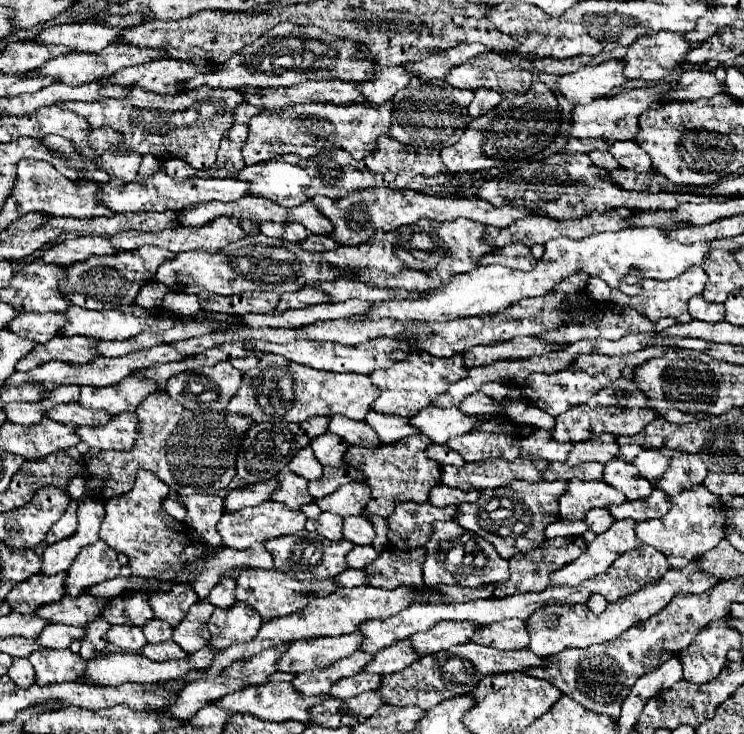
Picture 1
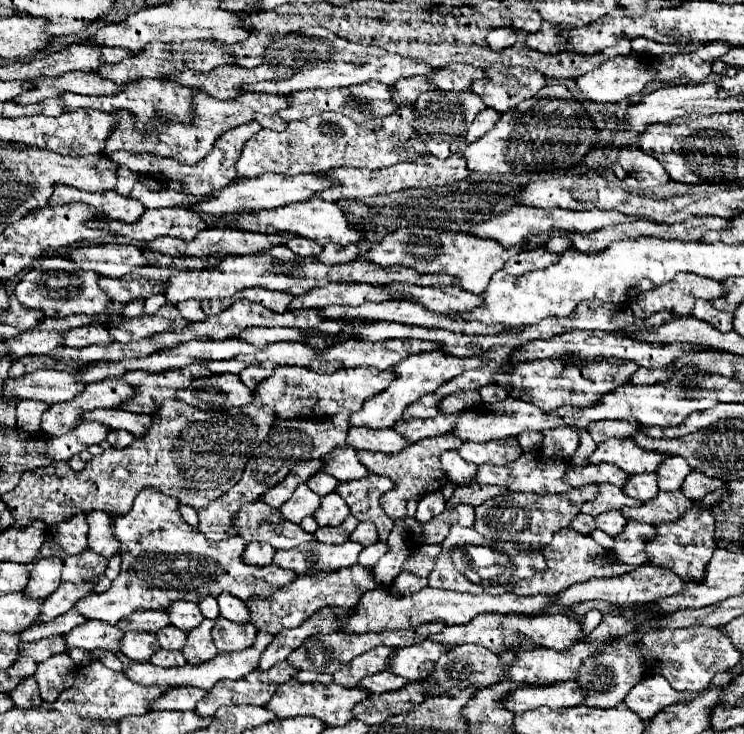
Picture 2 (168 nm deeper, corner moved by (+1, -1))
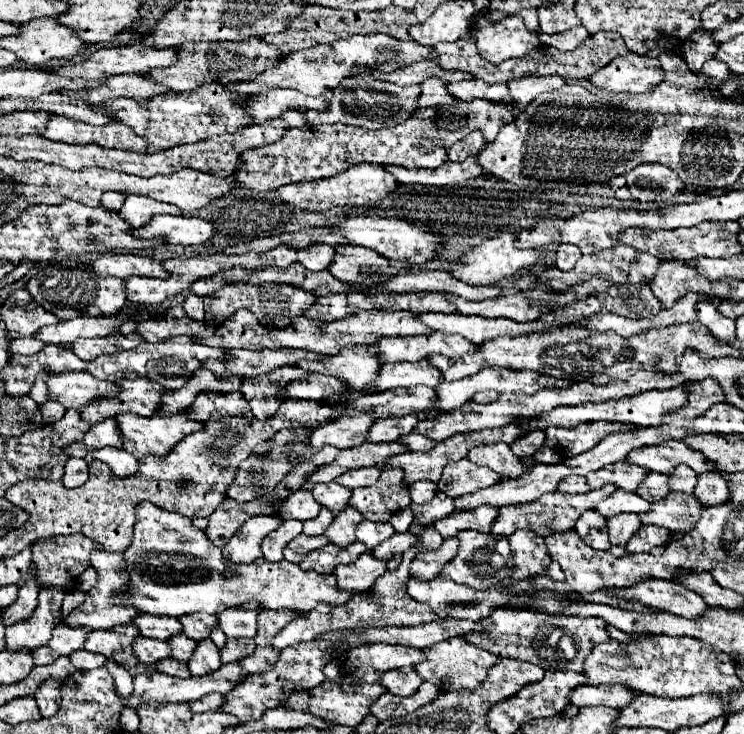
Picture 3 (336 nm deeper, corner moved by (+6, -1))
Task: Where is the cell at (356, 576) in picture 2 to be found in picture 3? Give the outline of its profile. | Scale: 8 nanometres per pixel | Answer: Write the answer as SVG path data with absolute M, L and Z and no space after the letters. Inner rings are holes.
M365 551L355 563L351 565L339 565L335 569L335 575L339 579L341 589L355 589L355 591L369 591L377 577L381 577L387 571L387 563L379 561L371 555L371 551Z

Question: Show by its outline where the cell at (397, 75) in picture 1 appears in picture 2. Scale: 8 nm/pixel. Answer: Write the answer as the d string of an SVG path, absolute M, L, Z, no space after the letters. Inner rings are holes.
M408 77L408 79L400 79L400 83L394 83L392 91L396 91L396 103L414 103L418 93L432 89L428 77Z

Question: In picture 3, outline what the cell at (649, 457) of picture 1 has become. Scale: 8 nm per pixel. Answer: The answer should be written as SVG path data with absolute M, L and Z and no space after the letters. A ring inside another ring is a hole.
M679 465L673 475L669 475L669 487L671 491L681 491L681 493L693 493L697 483L697 473L691 471L687 465Z

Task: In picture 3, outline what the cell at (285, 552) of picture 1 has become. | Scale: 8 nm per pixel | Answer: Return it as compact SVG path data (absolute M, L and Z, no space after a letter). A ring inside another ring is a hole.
M359 541L347 545L345 549L337 547L337 545L327 545L325 549L319 549L319 551L311 551L309 555L305 555L305 559L299 563L303 569L311 569L311 571L317 571L321 575L331 575L335 571L337 565L345 563L355 563L355 559L365 553L367 547Z

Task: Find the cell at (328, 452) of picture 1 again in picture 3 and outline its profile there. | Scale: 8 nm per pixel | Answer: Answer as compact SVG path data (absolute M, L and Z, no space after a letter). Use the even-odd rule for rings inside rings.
M363 467L363 469L353 469L353 471L347 471L343 473L341 477L337 477L335 481L343 487L349 487L349 489L359 489L359 487L369 487L371 483L377 483L381 475L381 467Z

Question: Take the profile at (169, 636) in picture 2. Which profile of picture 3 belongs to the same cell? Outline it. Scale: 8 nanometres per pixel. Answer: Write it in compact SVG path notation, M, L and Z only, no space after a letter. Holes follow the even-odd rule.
M183 633L173 635L173 637L171 637L167 643L171 645L173 659L177 659L177 661L181 661L181 663L187 663L187 661L191 659L191 655L193 655L195 647L197 647L197 641L187 639Z

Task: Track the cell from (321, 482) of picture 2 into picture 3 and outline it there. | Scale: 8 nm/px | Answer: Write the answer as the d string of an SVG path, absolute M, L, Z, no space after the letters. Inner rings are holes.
M331 481L331 483L317 483L311 493L333 515L337 515L339 511L343 511L349 505L349 499L351 499L351 489L341 487L335 481Z

